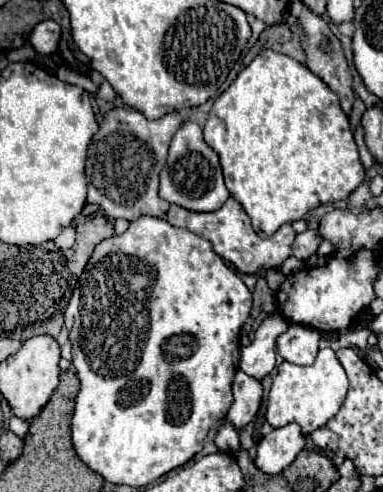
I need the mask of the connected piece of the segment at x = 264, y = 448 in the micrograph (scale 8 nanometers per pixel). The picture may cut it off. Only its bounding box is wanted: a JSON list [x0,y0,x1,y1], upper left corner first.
[255,423,305,475]

